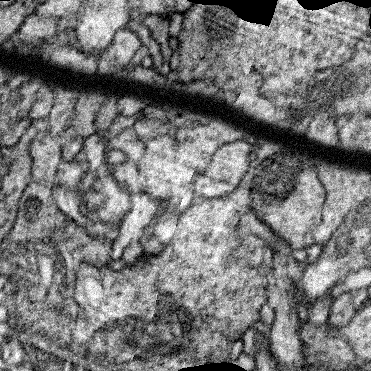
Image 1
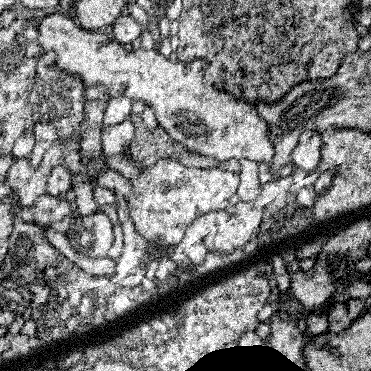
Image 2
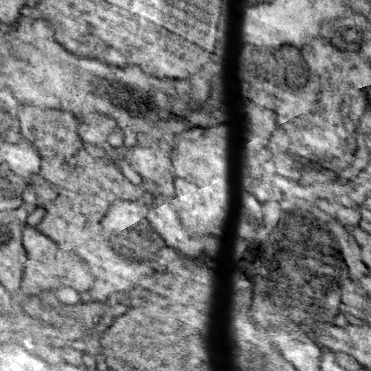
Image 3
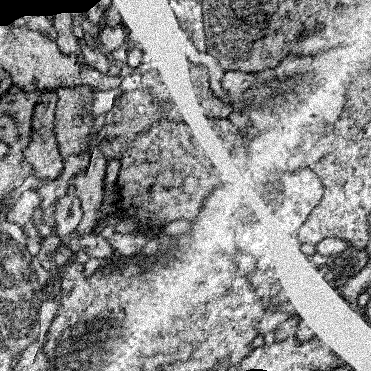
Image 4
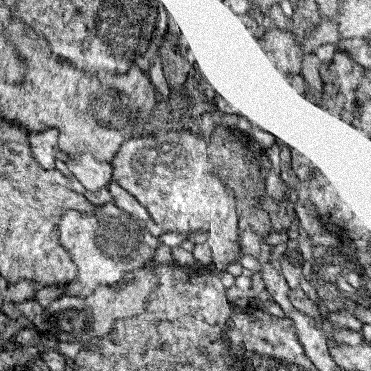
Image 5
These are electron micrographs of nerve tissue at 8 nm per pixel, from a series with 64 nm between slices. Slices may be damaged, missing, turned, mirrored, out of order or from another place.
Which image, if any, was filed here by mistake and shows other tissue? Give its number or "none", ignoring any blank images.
none

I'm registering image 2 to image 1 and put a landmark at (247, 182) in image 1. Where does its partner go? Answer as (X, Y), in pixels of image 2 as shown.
(259, 236)

